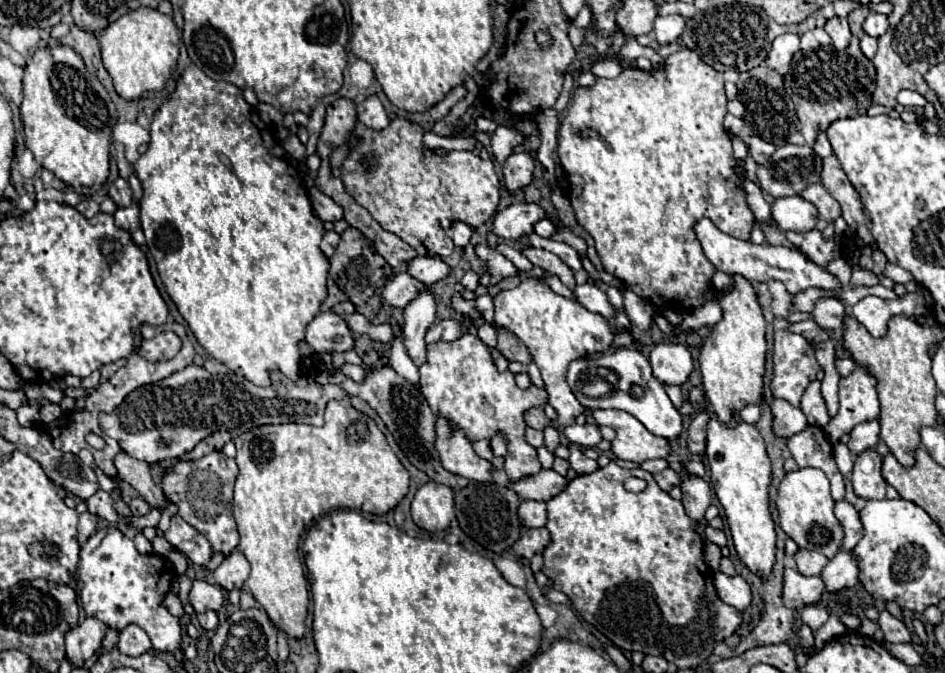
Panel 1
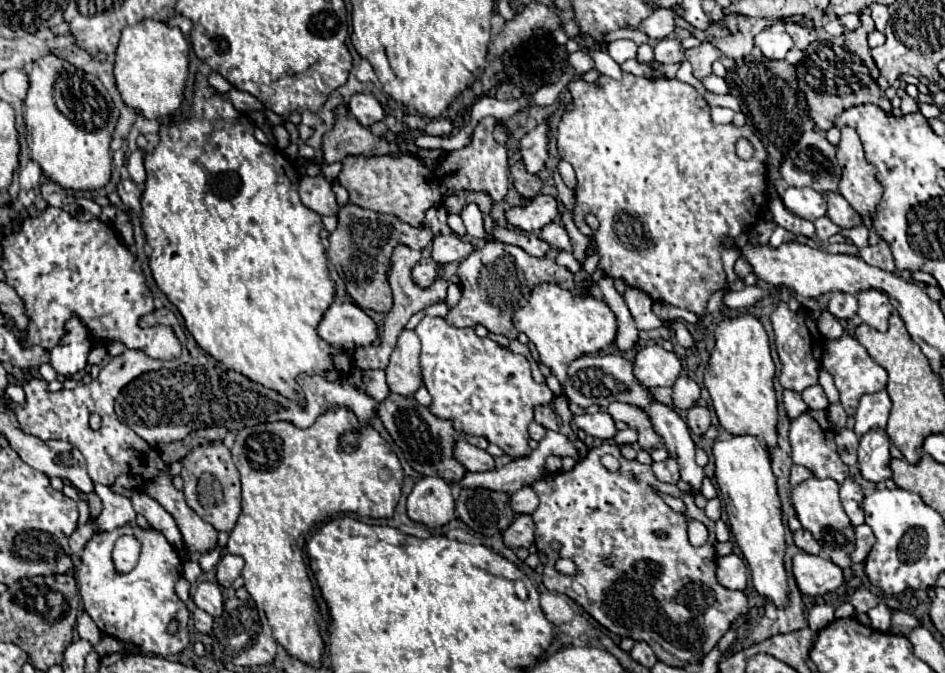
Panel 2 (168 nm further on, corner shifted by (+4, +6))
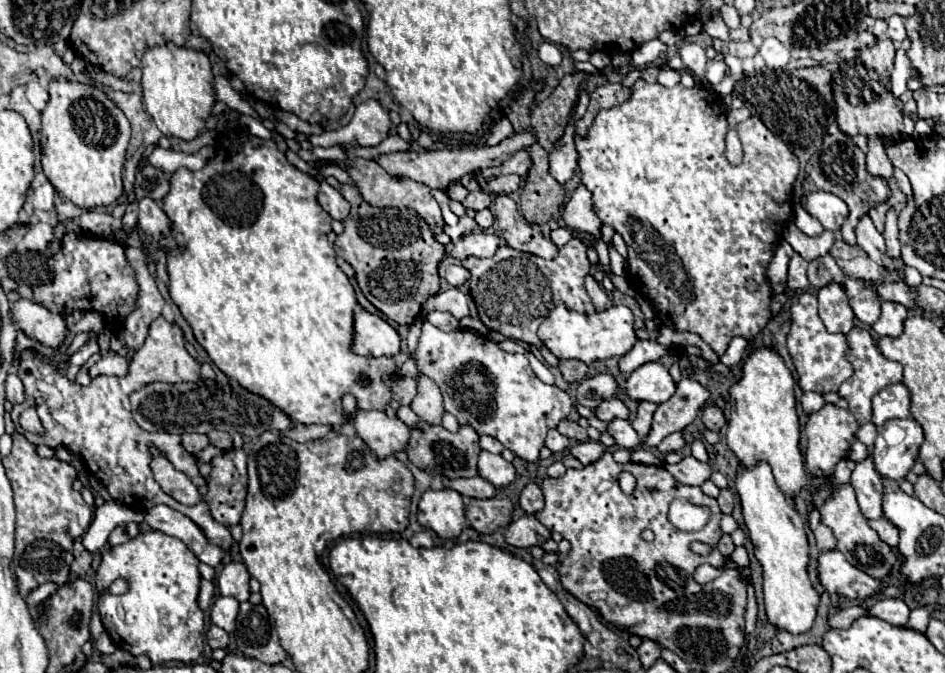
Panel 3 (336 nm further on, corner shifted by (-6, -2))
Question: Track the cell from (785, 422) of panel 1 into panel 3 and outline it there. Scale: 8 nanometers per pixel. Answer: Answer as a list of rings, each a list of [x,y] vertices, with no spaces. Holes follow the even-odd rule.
[[[770,348],[754,350],[742,366],[740,380],[730,386],[732,412],[728,420],[726,442],[744,466],[766,460],[774,472],[776,484],[784,494],[794,496],[806,484],[804,460],[798,448],[800,424],[796,414],[794,378],[782,356]]]

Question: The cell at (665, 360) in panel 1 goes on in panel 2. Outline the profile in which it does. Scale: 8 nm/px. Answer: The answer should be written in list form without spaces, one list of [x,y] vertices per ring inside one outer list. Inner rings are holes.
[[[644,346],[636,352],[634,376],[646,388],[672,386],[680,376],[680,370],[682,362],[676,358],[676,354],[664,350],[662,346]]]

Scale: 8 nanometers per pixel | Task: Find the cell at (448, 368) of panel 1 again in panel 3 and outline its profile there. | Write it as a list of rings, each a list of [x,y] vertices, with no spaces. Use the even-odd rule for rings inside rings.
[[[424,322],[422,334],[416,346],[416,364],[422,374],[430,376],[440,386],[446,412],[454,414],[460,424],[470,424],[480,436],[488,434],[500,440],[512,454],[516,454],[518,458],[526,462],[540,460],[540,448],[544,446],[546,432],[550,430],[550,426],[556,426],[556,422],[568,418],[568,414],[574,408],[566,392],[538,380],[538,376],[532,372],[530,362],[524,354],[502,352],[492,340],[474,336],[472,332],[466,332],[462,328],[452,332],[442,332],[436,326]]]

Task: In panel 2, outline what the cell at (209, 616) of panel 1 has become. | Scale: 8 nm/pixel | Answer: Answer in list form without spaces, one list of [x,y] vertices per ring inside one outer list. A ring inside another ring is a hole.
[[[196,608],[196,610],[192,612],[192,618],[194,618],[194,626],[196,626],[196,630],[198,630],[198,632],[202,632],[202,634],[208,634],[208,632],[212,630],[214,618],[212,618],[210,614],[206,614],[204,610]]]

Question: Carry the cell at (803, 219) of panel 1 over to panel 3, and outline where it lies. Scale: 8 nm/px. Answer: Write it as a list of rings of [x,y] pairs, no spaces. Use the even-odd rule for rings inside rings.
[[[812,192],[804,198],[804,210],[820,220],[826,230],[840,230],[848,216],[848,206],[844,200],[828,192]]]

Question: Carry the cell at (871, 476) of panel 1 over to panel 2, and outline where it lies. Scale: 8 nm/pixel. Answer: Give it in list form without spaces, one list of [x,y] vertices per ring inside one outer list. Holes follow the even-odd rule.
[[[870,430],[860,438],[858,462],[866,480],[882,482],[892,478],[890,460],[890,438],[884,430]]]

